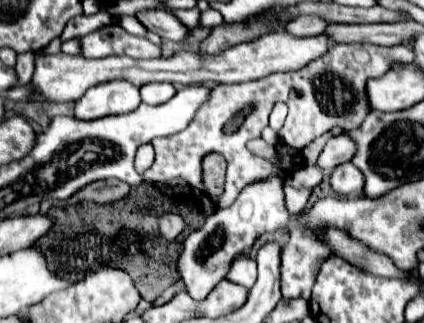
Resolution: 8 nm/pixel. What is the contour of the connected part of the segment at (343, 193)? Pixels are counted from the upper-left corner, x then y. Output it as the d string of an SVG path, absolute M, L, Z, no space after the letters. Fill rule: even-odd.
M342 163L342 165L334 167L334 171L330 175L330 187L342 199L356 197L362 191L362 187L364 187L362 171L358 167L354 167L352 163Z

